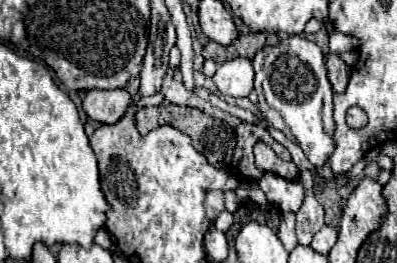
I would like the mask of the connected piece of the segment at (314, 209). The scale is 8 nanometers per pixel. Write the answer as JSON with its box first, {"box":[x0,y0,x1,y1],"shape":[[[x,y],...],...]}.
{"box":[297,170,325,246],"shape":[[[305,170],[301,172],[299,180],[305,186],[305,198],[301,210],[297,212],[297,240],[299,244],[307,246],[311,244],[313,234],[325,226],[325,220],[323,220],[323,206],[317,202],[313,194],[313,174]]]}

